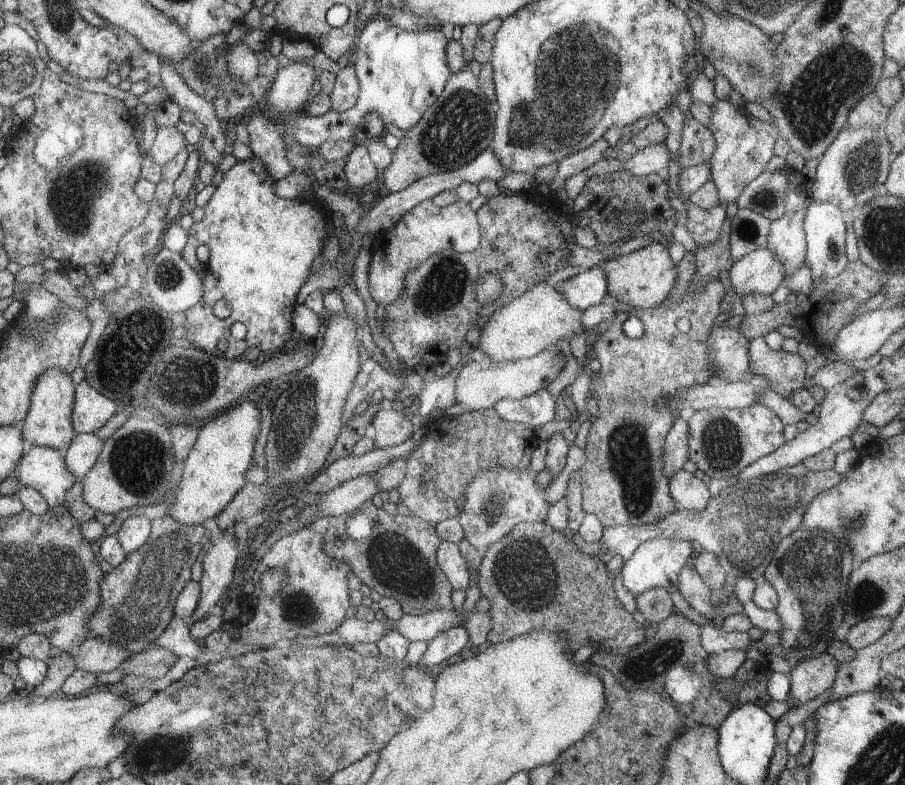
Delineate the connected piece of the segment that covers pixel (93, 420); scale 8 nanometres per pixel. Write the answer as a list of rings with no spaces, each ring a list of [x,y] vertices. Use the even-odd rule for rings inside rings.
[[[83,380],[76,386],[74,426],[76,433],[97,433],[97,431],[118,414],[118,405],[106,396],[90,388]]]

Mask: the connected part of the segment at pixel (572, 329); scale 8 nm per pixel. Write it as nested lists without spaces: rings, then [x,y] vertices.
[[[542,282],[503,308],[496,310],[482,327],[478,338],[478,349],[494,362],[518,361],[536,357],[536,354],[549,350],[559,340],[571,340],[582,332],[582,312],[560,294],[559,288]]]

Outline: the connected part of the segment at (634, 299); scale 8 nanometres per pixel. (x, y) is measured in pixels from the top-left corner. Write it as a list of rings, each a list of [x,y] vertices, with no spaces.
[[[658,242],[629,254],[616,254],[612,259],[608,258],[601,267],[606,272],[611,296],[640,309],[664,306],[664,302],[672,298],[672,290],[676,290],[677,282],[680,282],[680,266],[676,266],[672,250]]]

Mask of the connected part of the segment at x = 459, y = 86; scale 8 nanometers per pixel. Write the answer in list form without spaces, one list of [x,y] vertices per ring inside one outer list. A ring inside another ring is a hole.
[[[467,68],[459,73],[454,72],[446,85],[446,89],[443,91],[443,95],[423,115],[419,125],[405,131],[398,148],[393,150],[392,164],[383,171],[384,189],[389,193],[396,193],[407,189],[430,175],[452,172],[475,161],[488,146],[491,146],[495,139],[495,116],[498,110],[498,104],[491,102],[483,94],[483,90],[479,86],[479,80],[476,79],[470,69]]]

